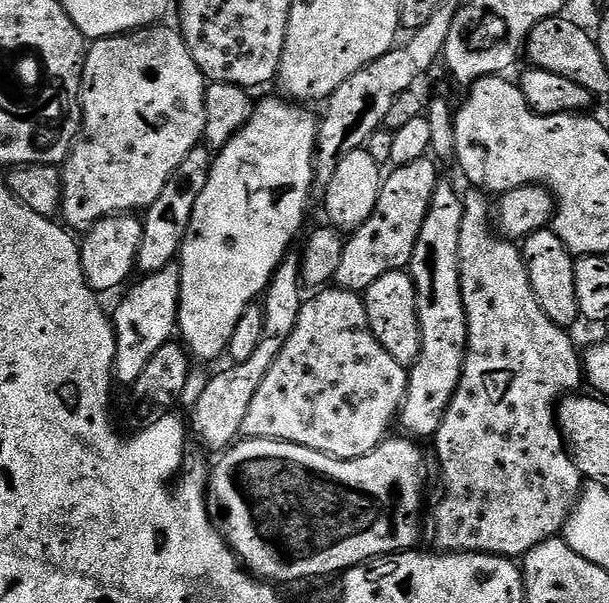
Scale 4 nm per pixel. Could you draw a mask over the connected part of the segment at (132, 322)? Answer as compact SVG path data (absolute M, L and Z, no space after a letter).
M176 263L163 270L140 277L142 280L122 298L117 309L112 309L113 327L117 329L117 357L113 363L118 385L131 386L143 374L147 362L164 344L170 343L177 332L179 294L181 293L181 269Z

